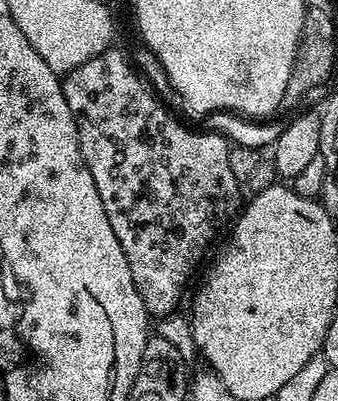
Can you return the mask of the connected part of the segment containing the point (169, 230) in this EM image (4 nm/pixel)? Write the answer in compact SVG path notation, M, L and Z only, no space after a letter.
M112 46L66 73L62 77L63 93L77 126L81 158L93 174L109 226L113 226L125 258L129 258L137 294L141 294L152 317L167 316L182 302L183 291L215 235L240 211L241 182L229 170L229 140L215 132L190 132L181 121L174 120L117 48Z

